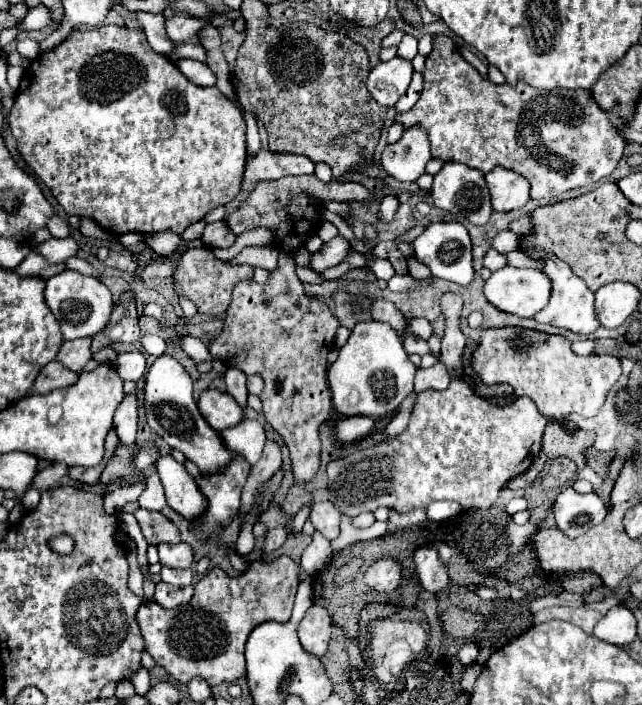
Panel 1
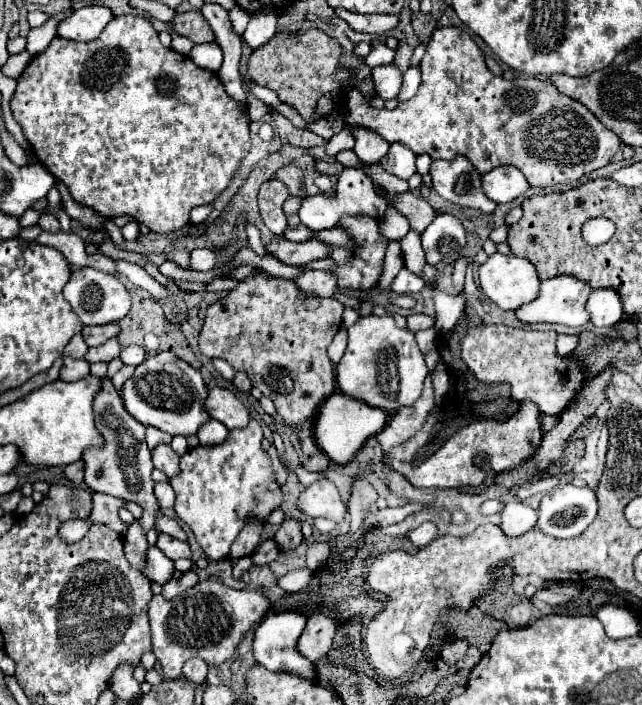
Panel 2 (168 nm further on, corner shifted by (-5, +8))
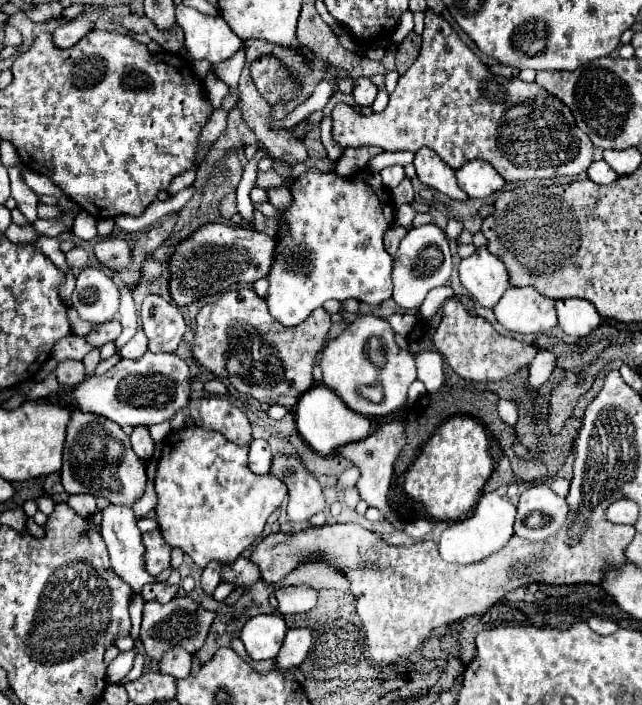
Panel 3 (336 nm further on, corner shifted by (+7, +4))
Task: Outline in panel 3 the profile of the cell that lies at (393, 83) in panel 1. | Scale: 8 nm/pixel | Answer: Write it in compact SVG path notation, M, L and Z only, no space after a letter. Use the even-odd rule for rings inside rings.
M356 78L354 80L354 88L352 88L352 96L356 106L372 106L374 98L378 94L378 88L372 84L370 78Z

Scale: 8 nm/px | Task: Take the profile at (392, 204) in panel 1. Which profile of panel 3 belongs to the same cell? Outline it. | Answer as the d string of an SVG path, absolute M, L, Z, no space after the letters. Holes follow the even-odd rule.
M280 186L280 188L266 188L266 194L268 194L268 202L272 206L276 206L278 210L284 210L288 206L288 202L292 202L290 198L290 190Z

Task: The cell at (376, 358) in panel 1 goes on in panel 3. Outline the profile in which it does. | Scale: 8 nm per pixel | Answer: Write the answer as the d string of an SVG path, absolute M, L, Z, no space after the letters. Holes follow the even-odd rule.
M374 314L358 316L336 340L328 342L320 356L320 368L324 374L324 384L350 410L362 416L386 416L402 408L408 400L408 386L416 380L414 356L396 344L392 326ZM368 386L378 386L382 398L370 400L368 394L364 394Z

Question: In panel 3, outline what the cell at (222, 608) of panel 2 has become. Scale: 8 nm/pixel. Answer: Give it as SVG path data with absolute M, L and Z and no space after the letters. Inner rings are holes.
M176 596L168 604L146 602L144 612L142 612L142 628L140 628L140 640L146 648L146 654L152 660L158 660L160 654L164 654L162 646L168 646L164 642L172 642L172 640L176 640L184 650L194 654L196 650L200 650L204 646L204 640L206 640L206 634L210 630L214 616L216 616L214 612L208 612L202 606L198 606L196 602L192 602L190 596Z

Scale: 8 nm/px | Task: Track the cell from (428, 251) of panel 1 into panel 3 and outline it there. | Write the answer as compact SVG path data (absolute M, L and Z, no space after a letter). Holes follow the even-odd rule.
M436 224L410 228L408 234L400 240L398 252L394 256L394 266L392 266L394 294L392 298L396 300L400 308L418 310L426 294L432 288L446 284L450 274L452 274L452 256L450 256L450 244L446 240L446 234Z

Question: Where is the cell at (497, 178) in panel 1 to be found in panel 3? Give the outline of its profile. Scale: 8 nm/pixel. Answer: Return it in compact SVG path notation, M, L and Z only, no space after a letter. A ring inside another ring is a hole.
M470 160L456 170L458 186L470 198L486 198L504 188L506 180L484 160Z

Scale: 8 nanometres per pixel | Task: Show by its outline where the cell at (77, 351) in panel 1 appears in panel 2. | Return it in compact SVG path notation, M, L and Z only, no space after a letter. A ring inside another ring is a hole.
M104 324L104 326L86 326L86 328L82 328L84 342L90 348L104 344L108 338L116 336L118 332L120 332L120 326L118 324Z

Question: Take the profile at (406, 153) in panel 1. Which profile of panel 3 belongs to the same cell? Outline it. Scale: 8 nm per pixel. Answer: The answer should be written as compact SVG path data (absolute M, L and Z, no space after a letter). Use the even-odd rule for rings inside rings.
M390 166L390 168L384 168L382 172L380 172L380 176L382 176L382 182L384 182L384 186L386 188L396 188L402 180L404 180L404 168L402 166Z

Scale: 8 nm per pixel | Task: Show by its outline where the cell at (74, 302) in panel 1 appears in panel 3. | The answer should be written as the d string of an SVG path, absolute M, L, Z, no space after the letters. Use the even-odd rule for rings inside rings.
M84 268L76 278L72 306L78 310L80 318L92 324L110 322L116 318L120 306L118 286L102 270Z

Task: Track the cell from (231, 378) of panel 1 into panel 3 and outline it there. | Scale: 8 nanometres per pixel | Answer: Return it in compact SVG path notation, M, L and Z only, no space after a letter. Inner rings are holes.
M194 424L172 430L164 438L154 484L158 496L154 512L164 540L188 554L200 568L212 560L238 558L262 534L268 516L286 496L280 478L250 472L248 446L232 446L222 434Z

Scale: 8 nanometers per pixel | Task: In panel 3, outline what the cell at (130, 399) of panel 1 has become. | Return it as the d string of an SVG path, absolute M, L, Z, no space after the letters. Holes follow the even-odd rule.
M124 284L120 288L120 294L122 294L122 304L120 304L120 322L122 322L122 334L120 338L116 340L116 346L118 350L136 334L138 330L138 314L136 314L136 306L134 306L134 300L132 300L132 290L128 284Z

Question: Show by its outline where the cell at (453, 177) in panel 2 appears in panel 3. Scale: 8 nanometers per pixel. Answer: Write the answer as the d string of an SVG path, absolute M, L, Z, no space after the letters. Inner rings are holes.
M420 148L416 152L414 166L416 166L416 176L420 178L422 184L436 188L454 200L468 198L466 192L460 190L460 186L456 184L454 170L444 160L440 160L440 156L432 148Z

